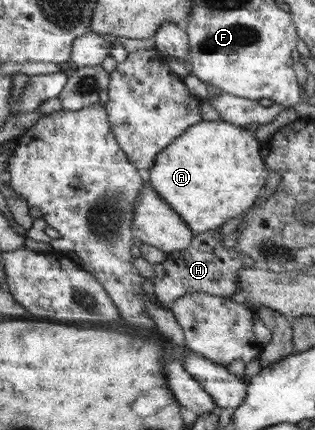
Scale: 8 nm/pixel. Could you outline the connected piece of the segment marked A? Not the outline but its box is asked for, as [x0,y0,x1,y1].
[149,119,271,234]

